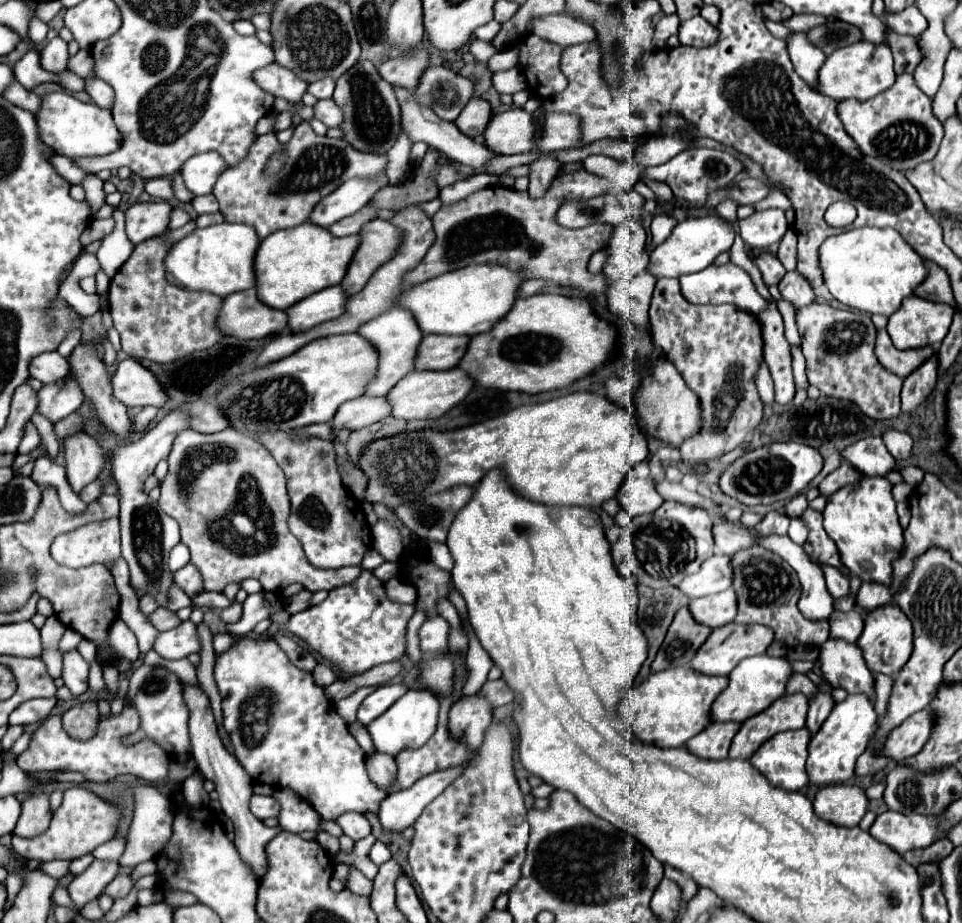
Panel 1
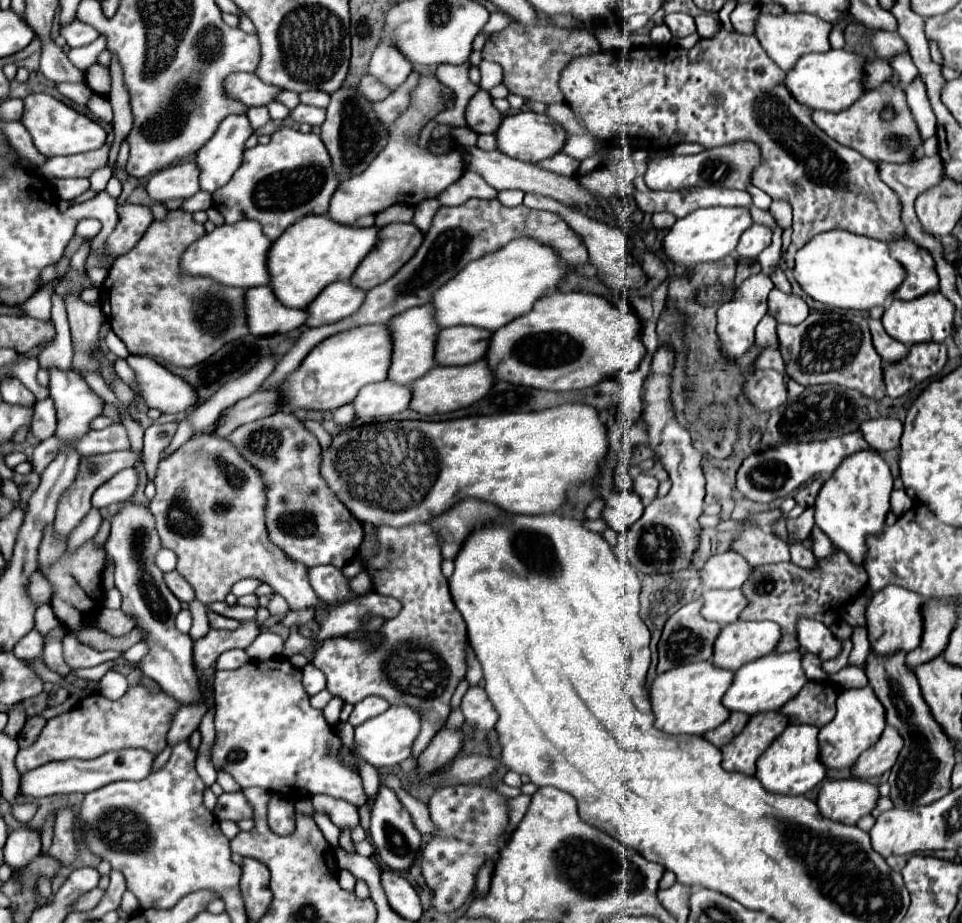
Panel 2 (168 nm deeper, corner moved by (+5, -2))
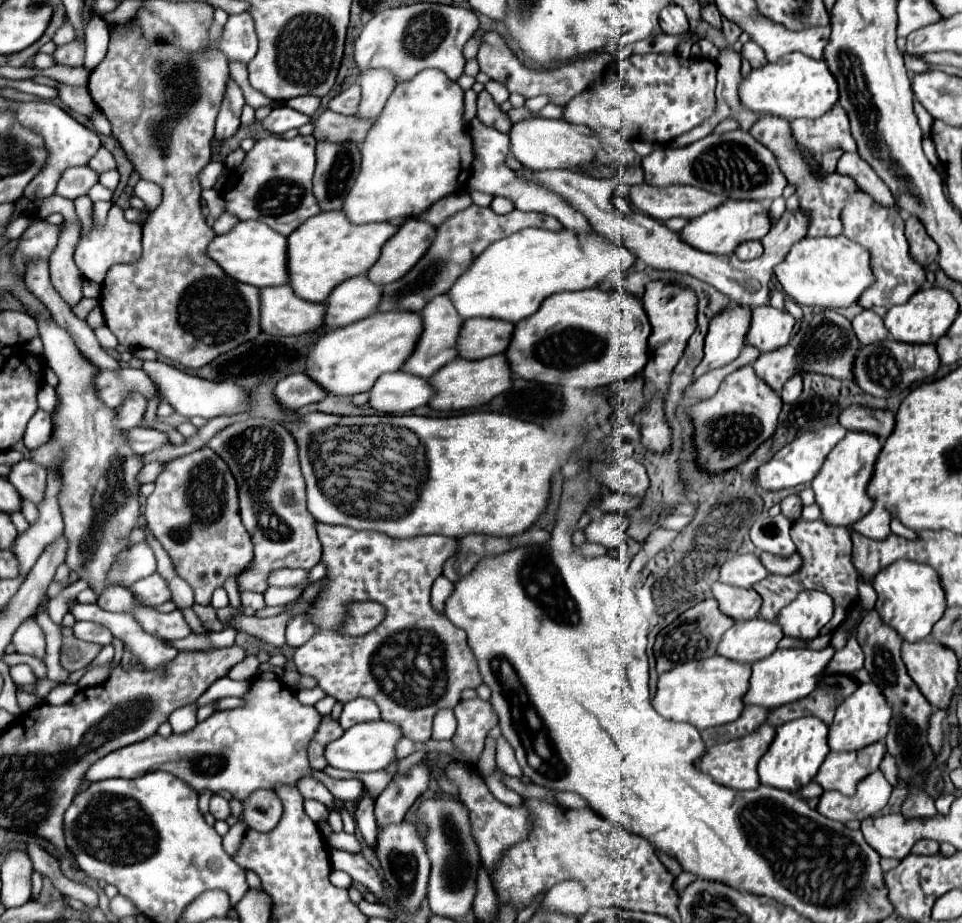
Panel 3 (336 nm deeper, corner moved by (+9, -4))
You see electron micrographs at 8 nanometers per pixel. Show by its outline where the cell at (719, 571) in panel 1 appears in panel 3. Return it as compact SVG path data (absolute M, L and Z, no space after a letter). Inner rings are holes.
M736 555L728 559L720 569L720 581L738 585L738 587L752 587L754 583L768 577L768 569L760 563L758 555Z

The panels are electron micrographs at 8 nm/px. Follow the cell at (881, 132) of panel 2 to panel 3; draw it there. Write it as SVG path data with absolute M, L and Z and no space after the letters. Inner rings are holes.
M834 105L818 119L794 119L790 123L792 137L800 147L806 147L814 155L822 155L832 149L856 151L856 141L850 135L850 121L840 105Z

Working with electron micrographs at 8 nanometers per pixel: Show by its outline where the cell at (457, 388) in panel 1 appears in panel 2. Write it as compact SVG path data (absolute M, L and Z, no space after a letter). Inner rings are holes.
M484 359L470 363L470 365L460 365L460 367L432 367L430 373L422 375L420 379L416 379L414 385L410 385L412 389L412 401L410 401L410 409L422 415L434 415L434 413L450 413L462 407L472 405L474 401L482 399L490 387L494 383L494 377L486 365Z

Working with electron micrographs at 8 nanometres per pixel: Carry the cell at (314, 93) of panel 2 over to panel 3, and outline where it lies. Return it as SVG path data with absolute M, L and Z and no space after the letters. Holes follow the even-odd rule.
M294 97L294 99L290 99L286 105L292 107L292 109L298 109L300 113L314 115L316 109L320 107L320 97Z

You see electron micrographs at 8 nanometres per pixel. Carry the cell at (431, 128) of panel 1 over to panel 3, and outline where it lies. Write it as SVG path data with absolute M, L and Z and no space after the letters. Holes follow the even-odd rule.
M566 169L538 171L538 173L520 171L520 175L536 181L536 183L544 185L546 189L564 197L570 205L574 205L578 211L582 211L588 217L594 231L598 229L598 233L602 233L604 237L630 249L638 257L638 261L642 261L644 265L650 265L656 269L670 269L676 273L688 273L688 275L716 287L722 295L726 295L730 299L732 305L746 307L746 309L756 309L756 307L768 305L774 265L778 265L786 257L786 253L798 239L806 237L806 225L810 225L810 217L806 217L806 213L802 213L802 209L796 209L796 211L786 209L782 213L780 221L764 237L764 255L758 257L756 261L738 261L738 257L734 253L732 255L714 255L714 253L702 253L702 251L686 245L680 239L680 233L670 231L664 223L660 223L644 213L634 211L632 215L622 217L616 211L616 207L612 205L612 191L618 185L618 177L594 179L594 177L576 173L576 171L566 171Z

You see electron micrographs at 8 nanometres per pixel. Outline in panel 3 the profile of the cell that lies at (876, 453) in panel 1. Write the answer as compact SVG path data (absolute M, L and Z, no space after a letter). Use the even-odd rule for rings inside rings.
M826 425L826 429L814 431L814 433L802 433L798 435L792 443L788 443L786 447L782 447L774 459L770 459L770 463L766 463L764 467L758 469L758 487L762 489L770 489L770 491L778 491L778 489L786 489L782 485L804 485L810 483L818 471L822 469L822 463L826 459L826 455L830 453L830 449L834 449L834 445L846 435L846 429L842 429L842 425Z

